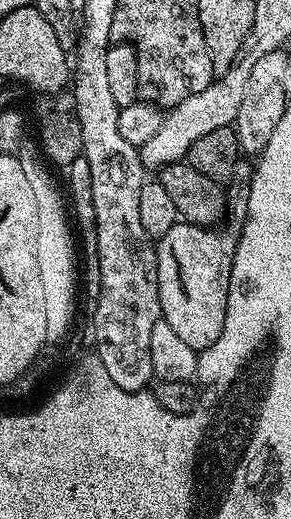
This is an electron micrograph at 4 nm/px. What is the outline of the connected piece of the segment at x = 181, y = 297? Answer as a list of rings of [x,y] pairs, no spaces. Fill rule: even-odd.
[[[178,221],[163,238],[157,239],[158,252],[158,295],[162,309],[161,321],[177,332],[188,344],[188,348],[196,351],[207,350],[216,340],[220,340],[220,332],[224,332],[224,316],[228,308],[228,284],[232,276],[234,263],[235,235],[217,234],[217,229],[209,226],[193,226],[190,222]]]

